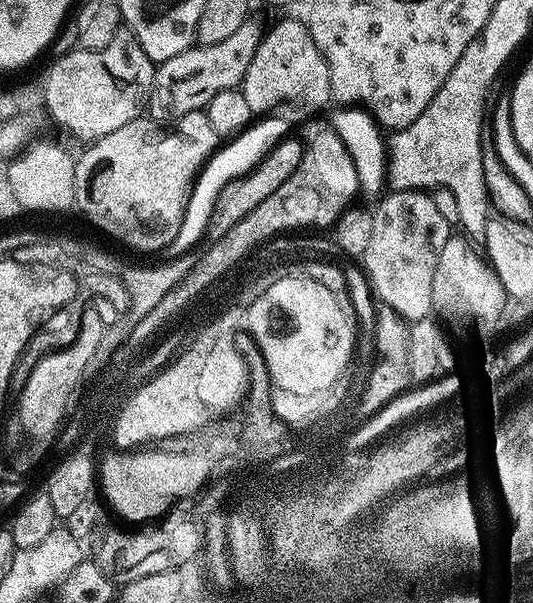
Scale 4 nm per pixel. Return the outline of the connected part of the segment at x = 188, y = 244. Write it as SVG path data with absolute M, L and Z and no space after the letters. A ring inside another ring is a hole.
M288 111L267 114L255 120L243 132L219 146L208 159L207 164L200 170L200 174L193 182L193 187L189 193L187 209L183 215L182 227L179 228L178 235L160 251L161 258L172 261L174 258L187 256L190 250L208 230L209 219L215 207L216 199L220 191L232 180L243 177L252 172L255 167L271 152L279 141L284 139L295 128L294 117Z

